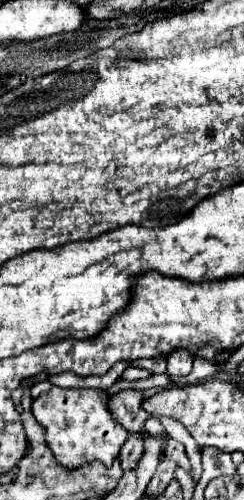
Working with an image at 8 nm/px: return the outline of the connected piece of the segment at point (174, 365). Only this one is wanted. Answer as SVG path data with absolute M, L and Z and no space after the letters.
M176 349L176 353L168 355L168 375L172 377L182 377L192 371L194 355L188 353L186 349Z

